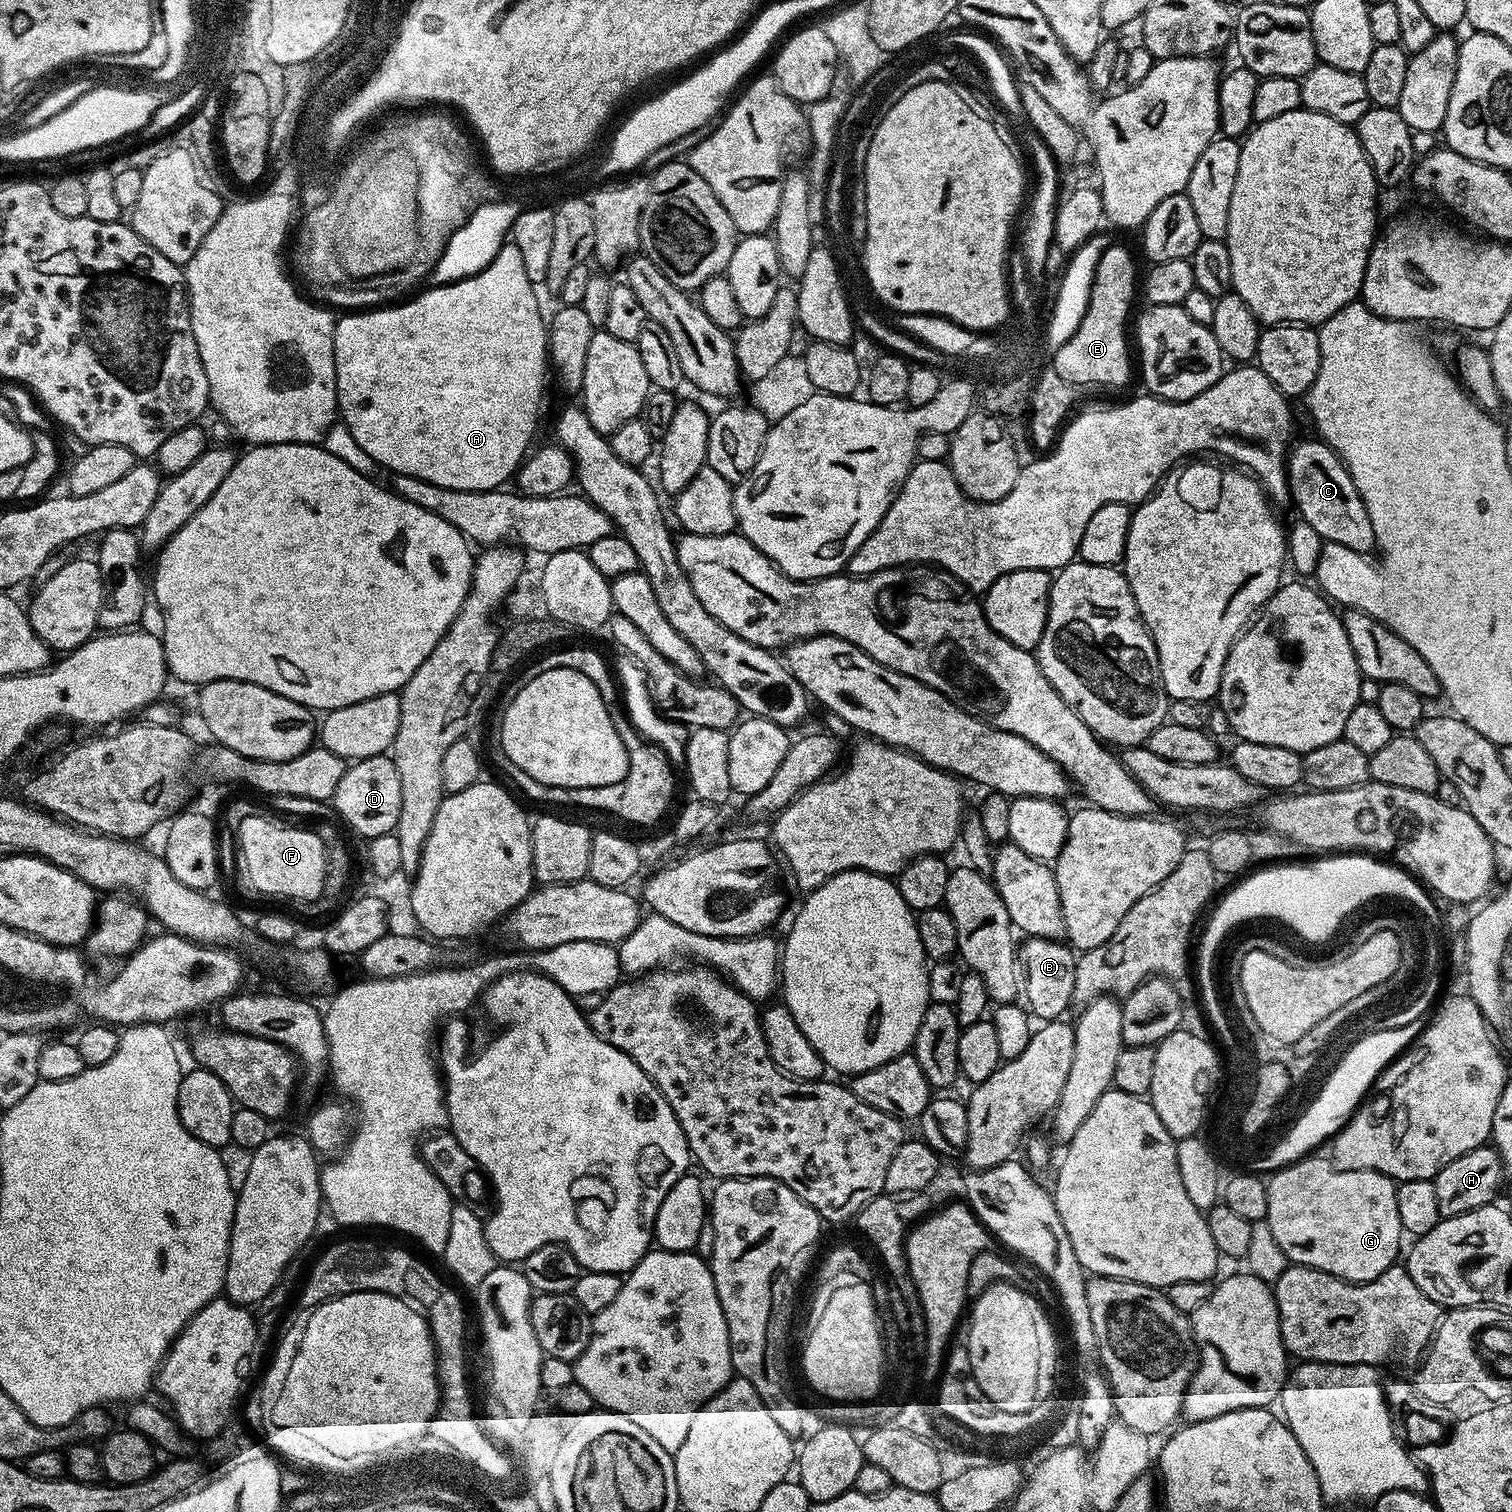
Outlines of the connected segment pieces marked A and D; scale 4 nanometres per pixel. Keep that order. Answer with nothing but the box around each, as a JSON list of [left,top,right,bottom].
[[334,242,549,492],[335,755,402,838]]

